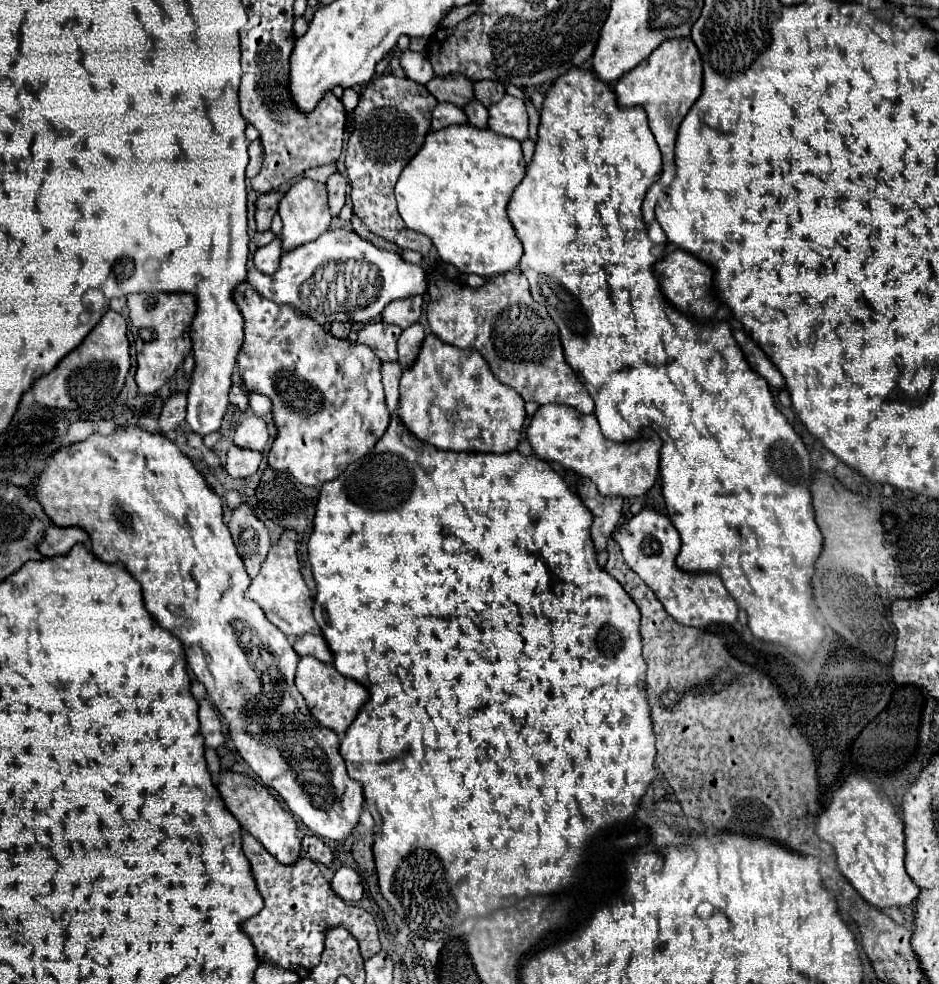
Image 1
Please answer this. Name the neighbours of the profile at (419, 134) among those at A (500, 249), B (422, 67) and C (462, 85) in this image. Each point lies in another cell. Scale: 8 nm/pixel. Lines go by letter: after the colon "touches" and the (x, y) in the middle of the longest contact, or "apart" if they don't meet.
A: touches (396, 199)
B: touches (415, 81)
C: touches (432, 93)

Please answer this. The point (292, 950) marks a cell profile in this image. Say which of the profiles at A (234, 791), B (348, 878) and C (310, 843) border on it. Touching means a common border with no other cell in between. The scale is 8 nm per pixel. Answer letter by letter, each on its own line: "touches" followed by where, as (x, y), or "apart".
A: touches (267, 850)
B: touches (339, 896)
C: touches (309, 857)

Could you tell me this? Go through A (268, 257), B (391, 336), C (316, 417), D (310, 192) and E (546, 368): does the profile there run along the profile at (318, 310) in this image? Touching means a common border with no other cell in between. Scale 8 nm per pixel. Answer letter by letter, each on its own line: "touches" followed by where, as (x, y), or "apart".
A: touches (267, 274)
B: touches (367, 322)
C: touches (286, 304)
D: touches (306, 241)
E: touches (427, 283)

